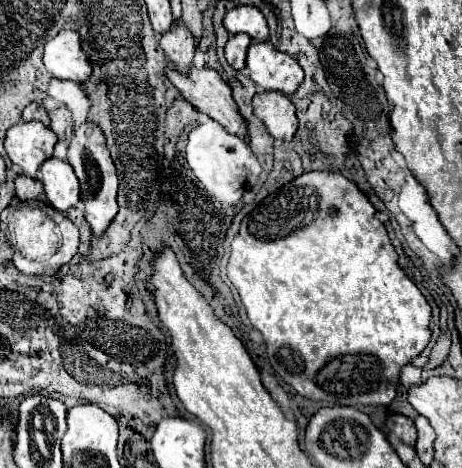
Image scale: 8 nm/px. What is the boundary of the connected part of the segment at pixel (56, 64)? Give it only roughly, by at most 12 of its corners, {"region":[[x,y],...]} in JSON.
{"region":[[62,30],[42,62],[52,78],[84,82],[92,72],[80,36]]}

